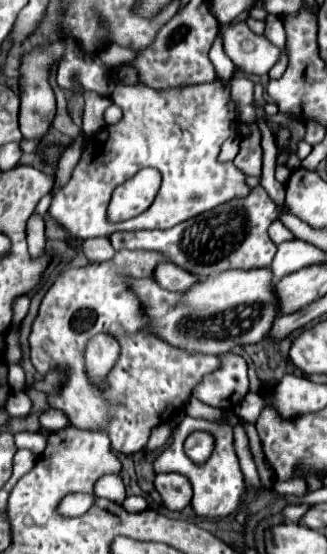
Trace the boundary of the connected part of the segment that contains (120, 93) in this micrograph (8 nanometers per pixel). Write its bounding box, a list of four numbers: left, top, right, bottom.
[48,80,250,238]

